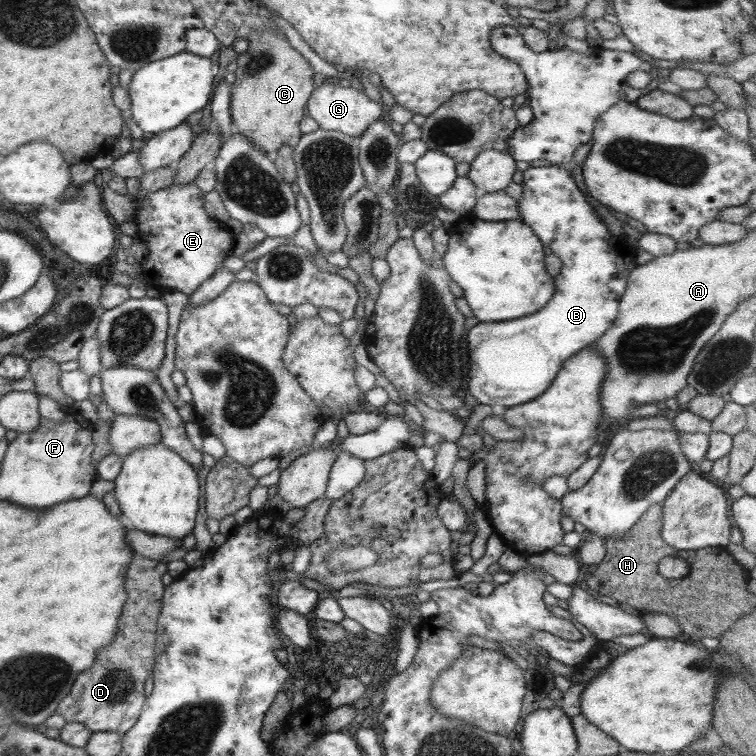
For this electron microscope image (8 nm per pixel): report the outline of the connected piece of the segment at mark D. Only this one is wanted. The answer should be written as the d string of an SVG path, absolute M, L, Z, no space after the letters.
M135 553L131 567L128 569L125 587L128 593L122 614L118 621L118 630L110 646L97 651L92 670L81 672L72 685L70 694L64 697L57 706L57 714L66 719L66 723L79 723L94 732L120 732L123 736L136 725L147 699L144 695L146 678L153 673L155 665L155 630L163 607L165 585L162 576L167 572L165 561L156 561Z

